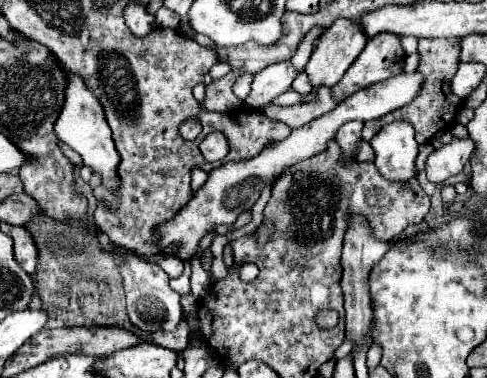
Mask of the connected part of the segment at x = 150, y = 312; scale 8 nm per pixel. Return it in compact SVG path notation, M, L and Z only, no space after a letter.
M134 255L124 257L120 265L120 273L124 277L124 289L126 289L126 303L128 303L128 317L130 323L140 329L140 331L174 331L178 323L182 321L182 305L180 305L180 295L170 289L168 285L168 275L156 267L140 261Z

